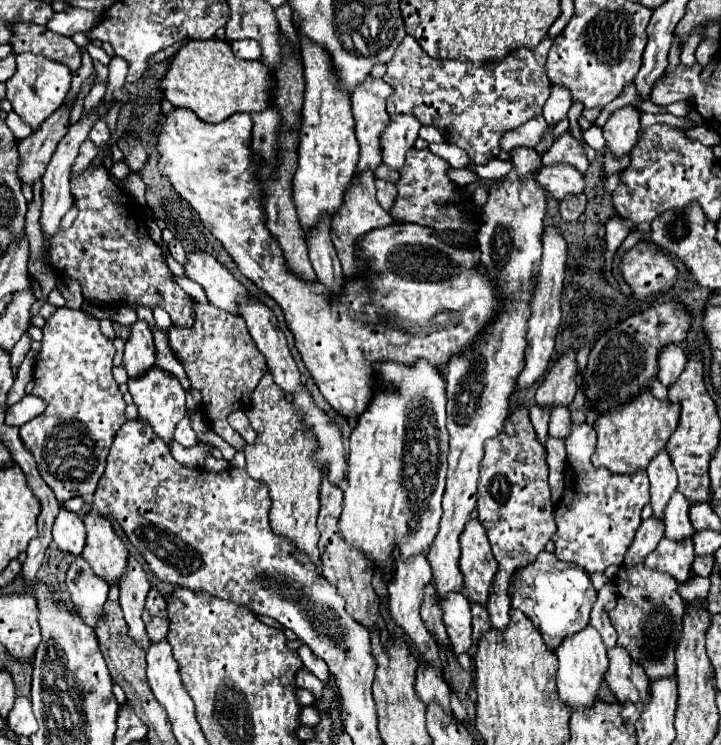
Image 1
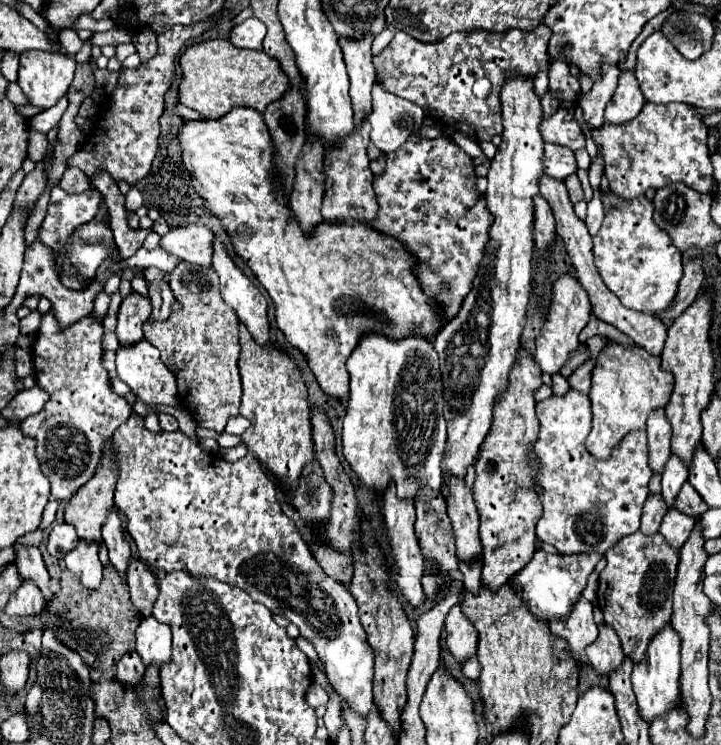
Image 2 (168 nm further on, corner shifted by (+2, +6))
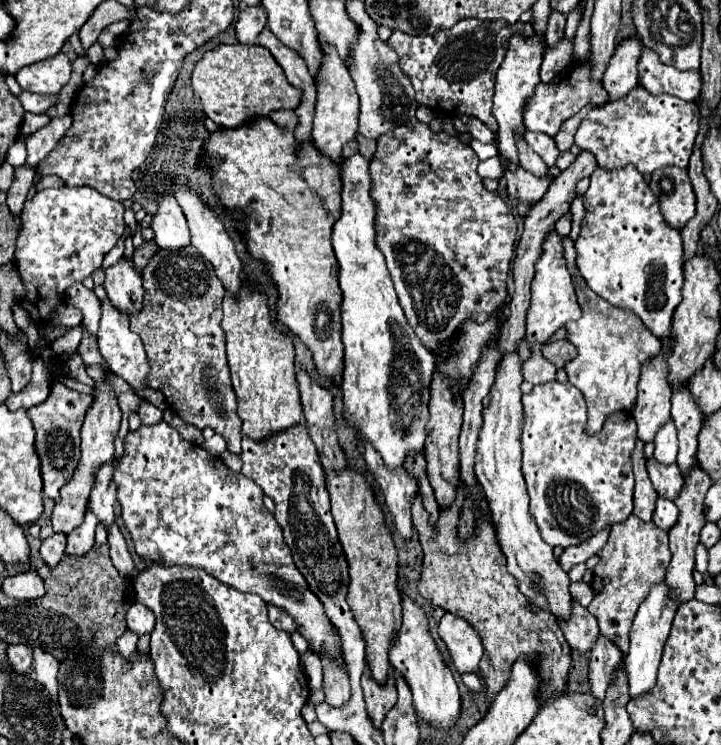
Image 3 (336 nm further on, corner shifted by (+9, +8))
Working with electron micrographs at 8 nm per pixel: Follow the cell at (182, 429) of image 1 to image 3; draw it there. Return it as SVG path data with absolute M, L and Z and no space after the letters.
M144 402L138 410L138 416L142 418L142 424L146 426L154 426L154 424L160 424L162 422L162 410L156 408L154 404L150 402Z

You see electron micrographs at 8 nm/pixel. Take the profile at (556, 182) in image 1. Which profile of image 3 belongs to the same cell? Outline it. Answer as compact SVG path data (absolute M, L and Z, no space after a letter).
M526 132L526 142L546 162L546 166L554 166L556 164L558 156L560 156L560 150L558 150L554 138L544 136L540 132Z

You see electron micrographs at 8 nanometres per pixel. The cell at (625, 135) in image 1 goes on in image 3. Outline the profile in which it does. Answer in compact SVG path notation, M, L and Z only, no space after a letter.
M630 38L616 46L616 52L604 72L602 86L608 92L608 102L628 96L638 86L638 64L640 58L640 40Z

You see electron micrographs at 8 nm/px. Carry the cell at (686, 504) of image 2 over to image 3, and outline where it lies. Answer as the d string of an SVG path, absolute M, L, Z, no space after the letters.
M654 458L648 460L646 466L648 466L650 480L654 488L658 490L658 494L668 500L676 500L676 496L680 496L678 492L684 488L684 476L680 474L678 466L676 464L664 466L664 464L658 464Z

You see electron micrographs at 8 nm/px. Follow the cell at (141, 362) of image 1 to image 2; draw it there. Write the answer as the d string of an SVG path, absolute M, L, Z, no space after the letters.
M133 292L123 298L117 312L117 338L121 346L143 340L143 322L151 316L151 300Z

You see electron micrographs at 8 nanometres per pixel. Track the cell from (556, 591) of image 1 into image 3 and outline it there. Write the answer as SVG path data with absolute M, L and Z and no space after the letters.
M604 528L602 532L598 532L598 534L592 536L590 540L582 542L582 544L578 544L578 546L568 546L568 548L562 552L562 556L558 558L560 566L568 572L574 564L586 562L590 556L598 554L598 552L602 550L602 546L606 544L606 540L608 540L608 532L610 532L610 528Z

